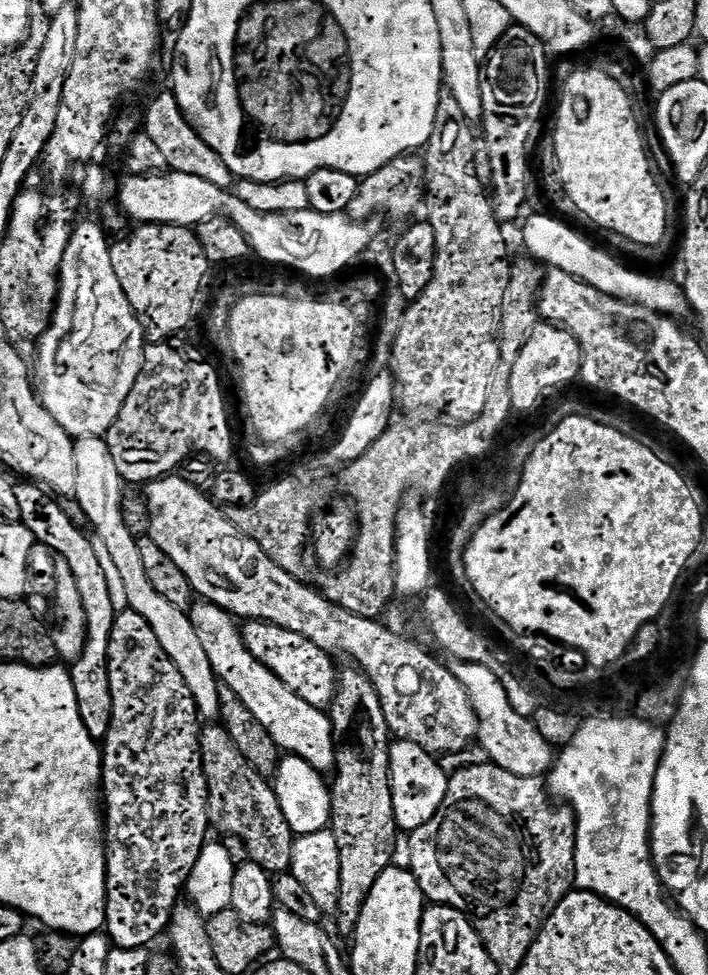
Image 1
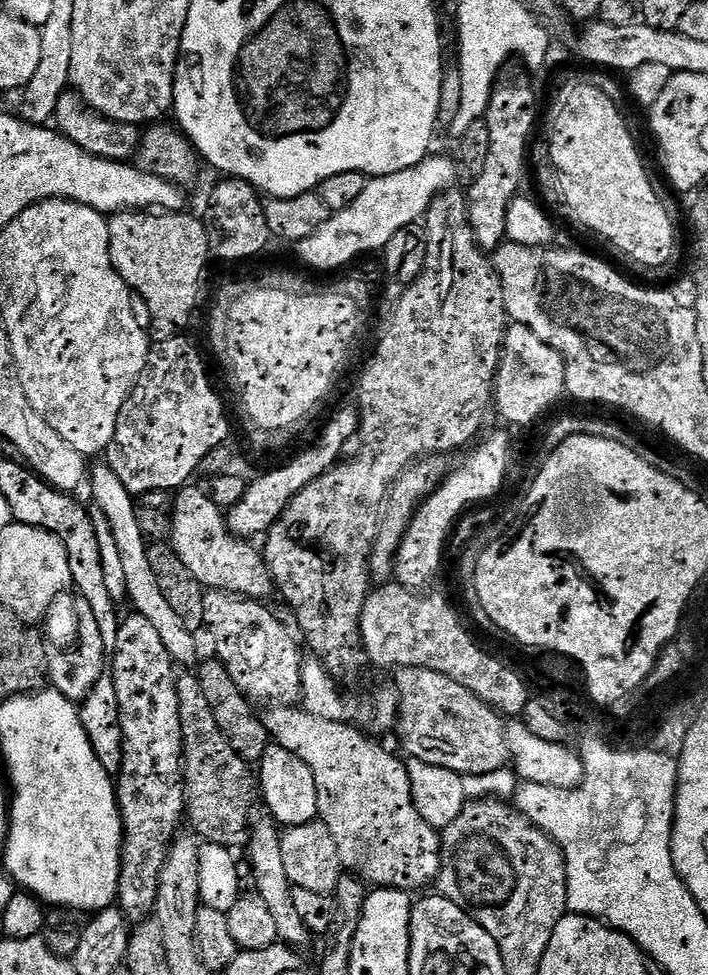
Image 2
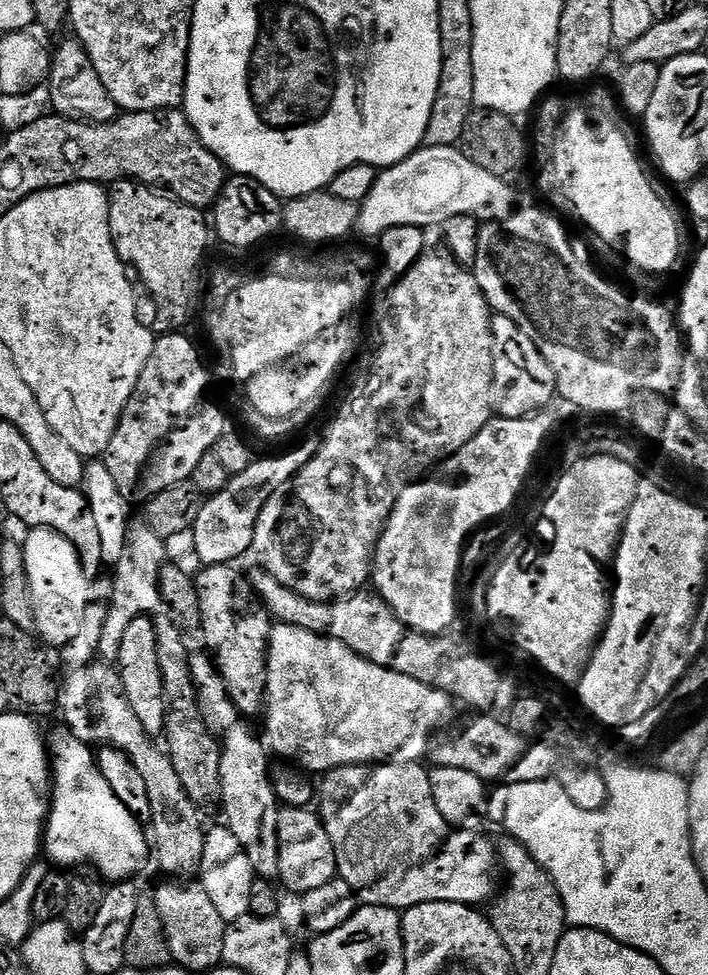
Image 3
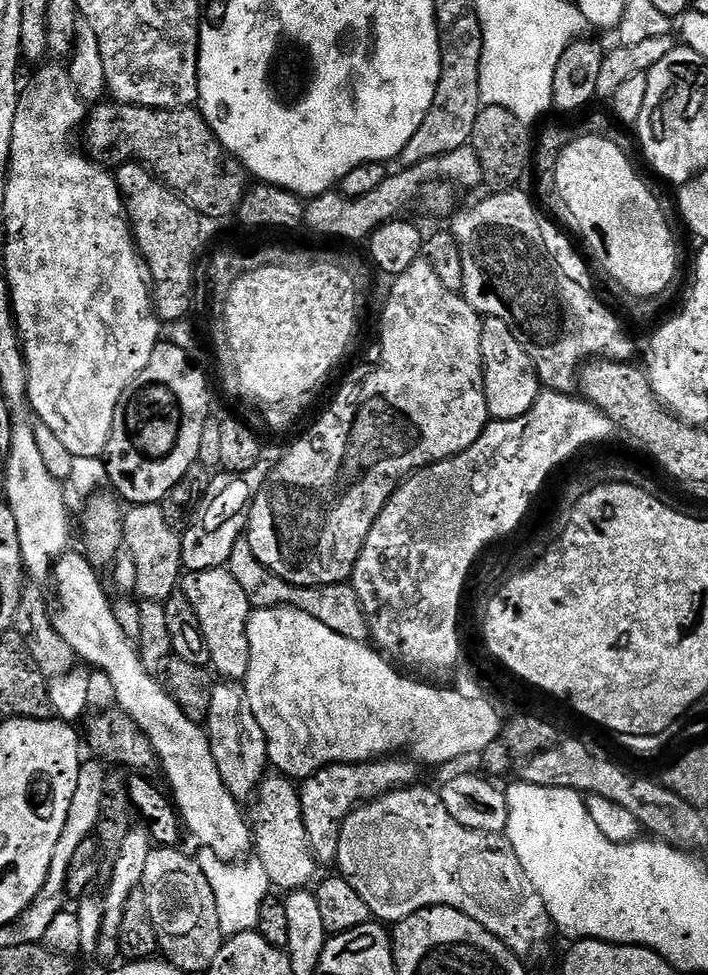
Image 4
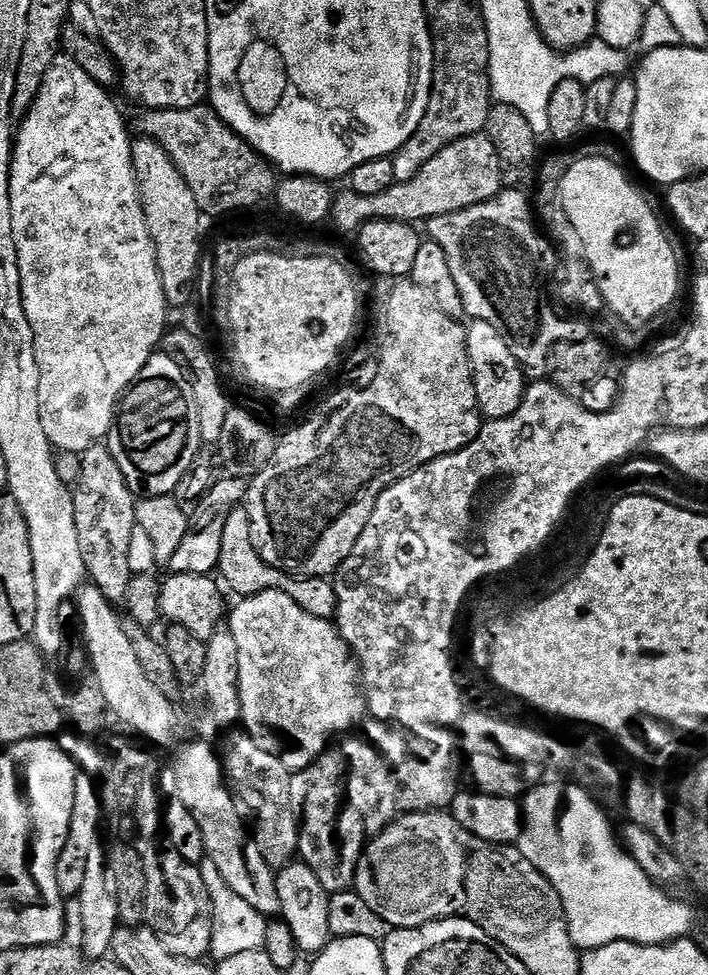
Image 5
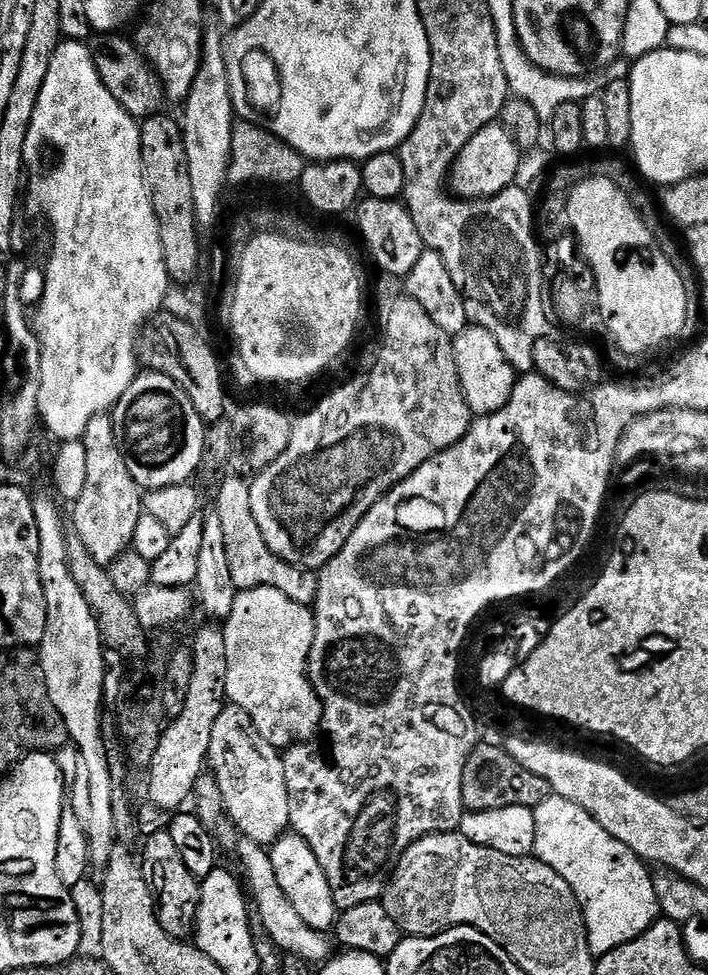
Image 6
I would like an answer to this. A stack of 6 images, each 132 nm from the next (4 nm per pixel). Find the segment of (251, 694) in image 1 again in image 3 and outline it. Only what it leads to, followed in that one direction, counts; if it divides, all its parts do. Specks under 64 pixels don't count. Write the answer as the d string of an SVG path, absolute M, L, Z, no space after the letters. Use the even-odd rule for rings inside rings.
M423 763L415 764L374 764L365 766L362 764L347 764L345 768L334 768L330 772L323 773L324 780L318 784L318 815L326 826L326 834L330 834L330 842L336 851L336 871L339 879L350 882L350 886L356 891L359 903L373 908L394 908L407 910L425 904L426 902L450 902L451 904L467 904L480 906L483 900L491 901L497 895L496 868L498 872L498 848L491 844L486 837L480 836L479 831L465 832L453 830L438 814L438 806L434 806L434 794L432 793L432 777L429 769Z

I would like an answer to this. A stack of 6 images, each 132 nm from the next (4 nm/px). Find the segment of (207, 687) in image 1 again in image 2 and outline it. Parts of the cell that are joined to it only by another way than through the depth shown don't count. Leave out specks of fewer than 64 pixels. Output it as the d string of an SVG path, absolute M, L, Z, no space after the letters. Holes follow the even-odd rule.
M105 474L105 476L93 478L92 496L96 499L94 500L95 507L104 512L106 518L109 519L110 528L113 530L125 574L127 599L136 607L133 609L142 618L147 618L154 626L154 630L158 630L158 635L162 637L162 646L166 646L166 650L177 665L192 663L195 665L197 663L197 637L186 626L182 626L182 618L178 618L178 614L174 614L170 602L166 602L162 590L158 590L158 582L154 579L154 569L150 567L150 558L148 557L150 544L142 534L142 530L138 530L138 514L132 493L126 490L126 486L122 486L122 482L117 476Z

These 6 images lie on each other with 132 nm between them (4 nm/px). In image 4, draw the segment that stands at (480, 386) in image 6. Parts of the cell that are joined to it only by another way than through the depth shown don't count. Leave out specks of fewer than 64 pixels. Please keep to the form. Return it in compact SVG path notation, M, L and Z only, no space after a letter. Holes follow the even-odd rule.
M483 317L482 358L484 359L484 393L486 406L492 420L522 418L539 398L542 385L534 362L526 350L522 350L514 334L504 325L502 318Z

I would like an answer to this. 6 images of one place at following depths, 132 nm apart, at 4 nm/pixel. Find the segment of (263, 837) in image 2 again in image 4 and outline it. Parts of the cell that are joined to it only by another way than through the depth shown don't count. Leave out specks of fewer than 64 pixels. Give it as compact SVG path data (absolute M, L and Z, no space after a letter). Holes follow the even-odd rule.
M213 683L206 731L222 782L236 800L249 801L269 771L270 761L266 734L262 734L262 726L258 726L258 718L254 718L254 709L250 707L250 698L239 683Z

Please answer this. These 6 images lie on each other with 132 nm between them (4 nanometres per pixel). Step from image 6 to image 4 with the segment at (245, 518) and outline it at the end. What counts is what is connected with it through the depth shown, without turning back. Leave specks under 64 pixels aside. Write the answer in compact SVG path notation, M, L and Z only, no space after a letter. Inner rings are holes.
M246 538L240 539L234 546L234 554L230 554L227 569L234 574L242 590L246 590L246 598L252 603L253 609L258 608L297 608L302 614L310 614L310 618L318 618L322 626L334 630L334 634L342 634L342 638L367 641L370 633L368 630L368 615L364 613L364 607L351 583L331 584L330 586L318 586L307 588L306 586L294 586L278 574L271 572L258 558L254 558L254 550L250 550L250 542Z

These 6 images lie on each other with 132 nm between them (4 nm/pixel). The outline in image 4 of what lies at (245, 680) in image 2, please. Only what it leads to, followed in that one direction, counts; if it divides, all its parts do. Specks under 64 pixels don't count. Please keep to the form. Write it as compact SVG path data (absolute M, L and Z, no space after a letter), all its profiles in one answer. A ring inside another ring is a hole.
M227 567L201 572L188 572L182 580L182 594L192 602L202 626L204 640L212 655L211 667L221 672L228 682L240 682L248 674L250 666L250 642L248 641L248 619L254 611L246 598L246 590L238 584Z

